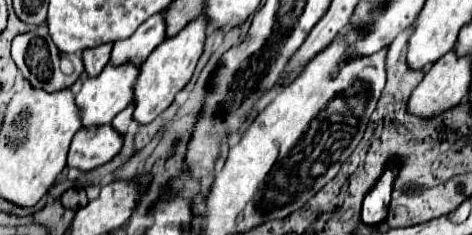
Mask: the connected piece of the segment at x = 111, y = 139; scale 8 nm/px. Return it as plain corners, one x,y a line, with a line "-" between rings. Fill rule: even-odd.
112,126
80,130
68,152
68,168
78,168
90,172
106,162
110,162
122,148
122,136
112,130

